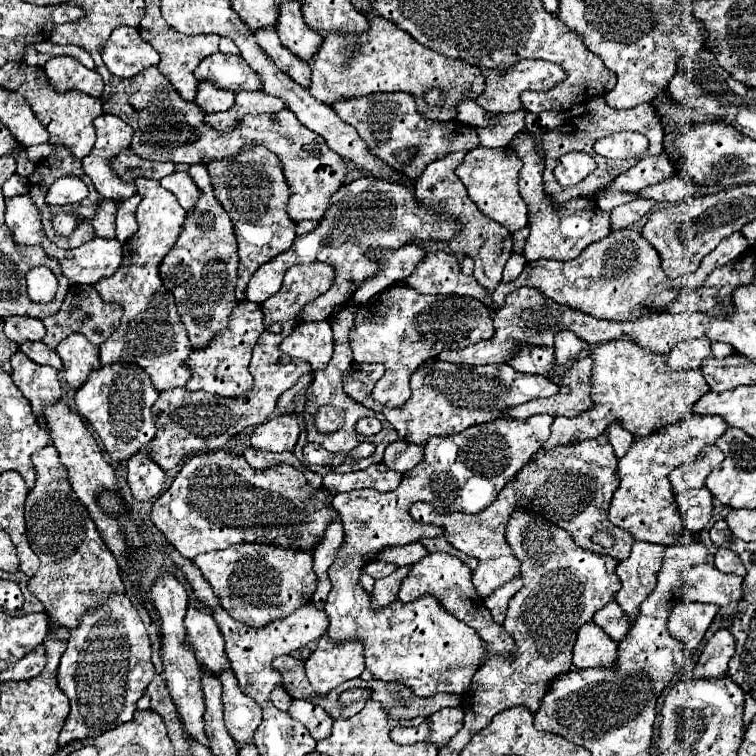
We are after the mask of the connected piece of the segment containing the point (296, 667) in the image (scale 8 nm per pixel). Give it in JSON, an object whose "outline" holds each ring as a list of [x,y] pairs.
{"outline":[[[291,654],[275,658],[273,668],[281,672],[281,676],[283,676],[281,684],[289,692],[291,698],[303,698],[305,700],[305,694],[313,694],[313,686],[309,684],[309,680],[305,676],[305,666],[299,658],[295,658]]]}

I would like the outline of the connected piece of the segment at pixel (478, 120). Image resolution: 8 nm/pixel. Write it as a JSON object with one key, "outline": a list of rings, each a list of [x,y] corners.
{"outline":[[[461,104],[459,108],[459,116],[457,116],[459,122],[463,124],[469,124],[469,126],[477,126],[477,124],[487,124],[487,112],[477,106],[477,104]]]}

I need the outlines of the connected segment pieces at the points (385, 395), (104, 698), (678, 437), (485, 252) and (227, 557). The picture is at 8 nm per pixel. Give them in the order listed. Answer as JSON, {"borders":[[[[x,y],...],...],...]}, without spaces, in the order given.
{"borders":[[[[393,284],[367,304],[357,306],[351,350],[355,362],[381,362],[385,374],[375,384],[373,398],[387,408],[399,408],[411,396],[411,374],[443,350],[459,350],[495,334],[489,308],[477,298],[467,296],[423,296],[409,286]]],[[[109,594],[109,598],[81,614],[79,626],[71,632],[67,650],[61,658],[57,680],[59,688],[71,700],[71,712],[61,730],[59,744],[75,738],[97,736],[109,730],[109,724],[123,724],[133,718],[137,700],[153,680],[151,644],[139,612],[127,594]]],[[[691,412],[677,424],[665,426],[659,432],[635,440],[629,452],[619,460],[621,484],[615,490],[609,506],[611,524],[627,530],[633,540],[665,546],[678,544],[685,526],[681,524],[681,516],[677,512],[667,476],[685,460],[693,460],[693,456],[697,456],[701,448],[713,444],[725,430],[727,424],[719,416],[697,416],[695,412]]],[[[467,150],[463,152],[453,152],[441,160],[435,160],[431,162],[423,176],[415,182],[415,198],[435,210],[435,212],[445,212],[449,218],[457,220],[461,224],[461,230],[447,242],[449,248],[453,252],[459,252],[459,254],[469,254],[473,260],[475,260],[475,280],[485,288],[485,292],[493,292],[499,282],[501,282],[501,272],[503,272],[503,266],[505,262],[509,260],[511,256],[511,232],[497,224],[495,220],[491,220],[489,216],[485,216],[483,212],[479,212],[479,208],[469,200],[469,194],[467,194],[467,188],[461,184],[461,180],[457,178],[455,174],[455,168],[463,162]]],[[[235,544],[225,550],[207,552],[195,558],[203,578],[213,586],[215,596],[227,614],[251,628],[263,628],[307,604],[317,588],[313,556],[273,544]]]]}

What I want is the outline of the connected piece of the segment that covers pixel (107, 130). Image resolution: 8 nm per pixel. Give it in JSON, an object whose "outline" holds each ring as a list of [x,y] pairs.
{"outline":[[[101,114],[97,120],[93,120],[93,126],[95,126],[95,132],[97,132],[97,142],[95,142],[91,154],[81,160],[83,172],[93,180],[93,186],[95,186],[95,190],[99,192],[99,196],[103,196],[103,198],[113,198],[113,200],[131,198],[133,194],[137,194],[135,184],[123,182],[123,180],[115,174],[115,170],[111,168],[111,160],[131,146],[133,128],[131,128],[129,124],[125,124],[121,118],[113,116],[113,114]]]}

